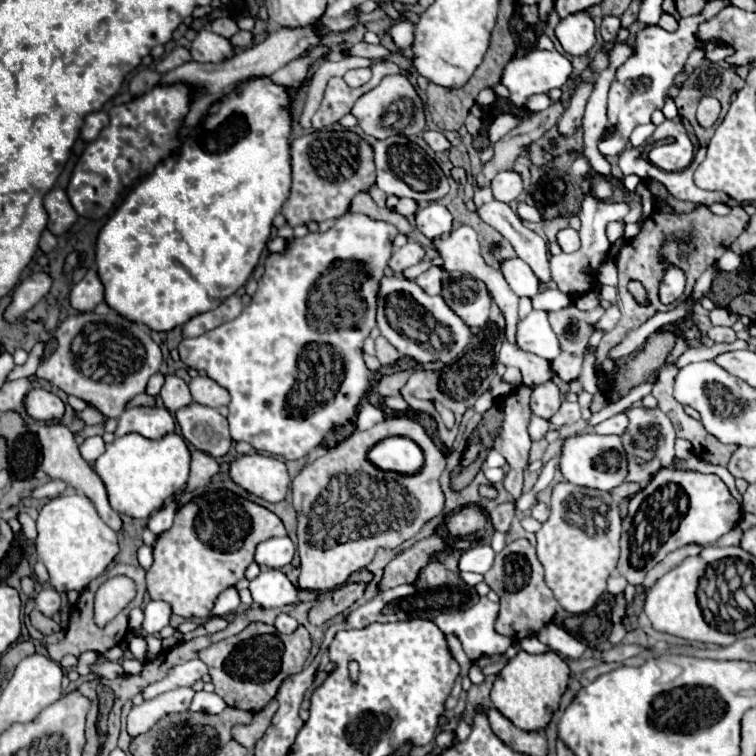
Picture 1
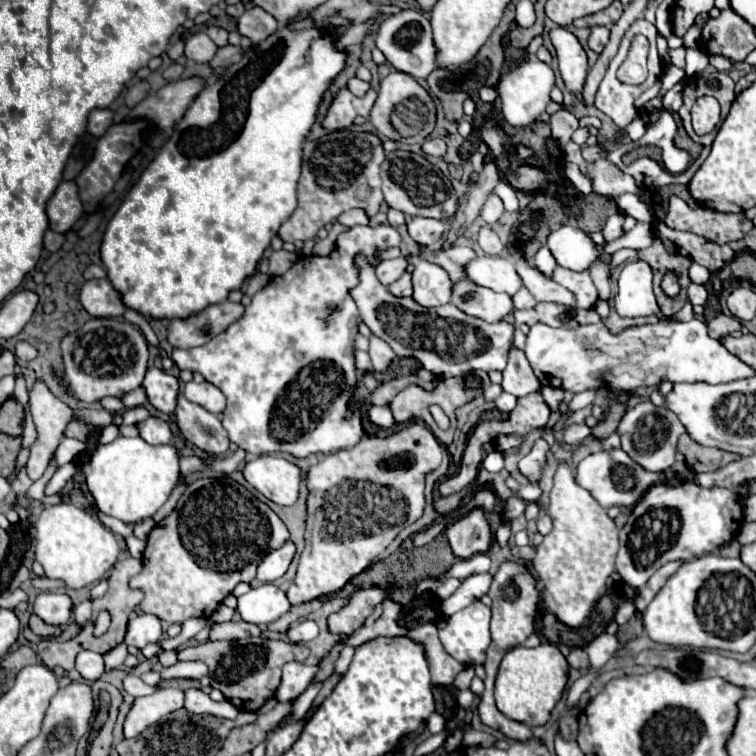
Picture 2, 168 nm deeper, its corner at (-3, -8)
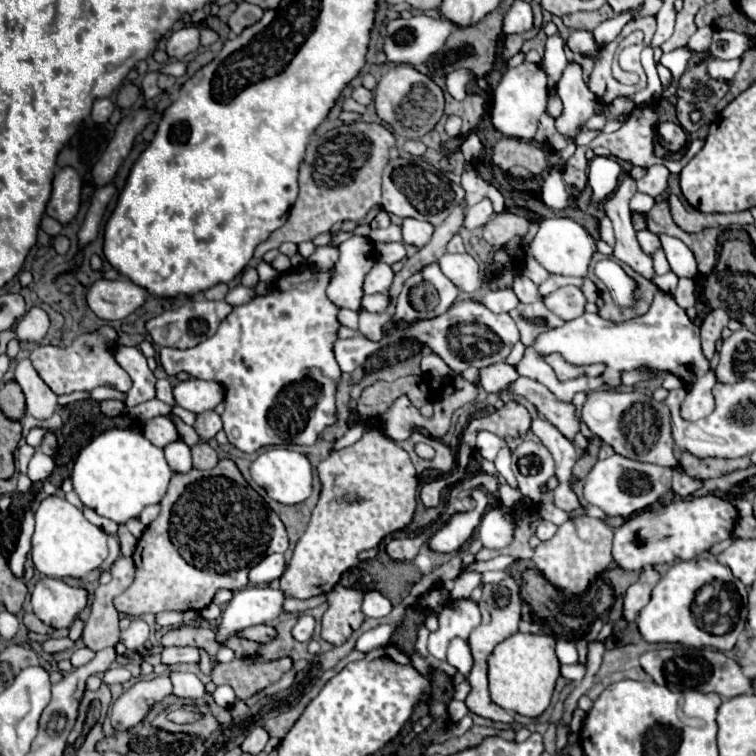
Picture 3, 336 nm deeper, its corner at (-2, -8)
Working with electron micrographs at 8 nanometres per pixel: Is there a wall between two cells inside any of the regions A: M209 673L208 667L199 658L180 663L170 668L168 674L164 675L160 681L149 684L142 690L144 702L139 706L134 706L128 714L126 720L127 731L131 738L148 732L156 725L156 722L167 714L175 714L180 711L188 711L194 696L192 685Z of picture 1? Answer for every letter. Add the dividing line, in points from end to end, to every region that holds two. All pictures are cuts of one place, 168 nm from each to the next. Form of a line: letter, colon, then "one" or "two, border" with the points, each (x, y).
A: two, border (191, 687), (176, 687), (144, 700)

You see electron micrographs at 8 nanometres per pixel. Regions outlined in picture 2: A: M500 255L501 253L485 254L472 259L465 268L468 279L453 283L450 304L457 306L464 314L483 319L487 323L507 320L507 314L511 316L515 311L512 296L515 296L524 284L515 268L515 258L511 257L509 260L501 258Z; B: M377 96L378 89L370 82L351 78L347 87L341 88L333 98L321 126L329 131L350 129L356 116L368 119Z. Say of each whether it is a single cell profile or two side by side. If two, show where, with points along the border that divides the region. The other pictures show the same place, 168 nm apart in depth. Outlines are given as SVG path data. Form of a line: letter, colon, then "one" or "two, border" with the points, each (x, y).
A: two, border (467, 280), (471, 280), (494, 291), (507, 293), (511, 297)
B: two, border (371, 86), (361, 96), (355, 95), (347, 87)

